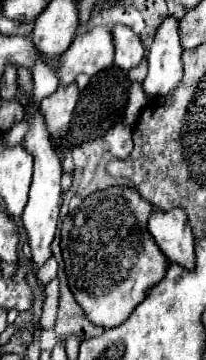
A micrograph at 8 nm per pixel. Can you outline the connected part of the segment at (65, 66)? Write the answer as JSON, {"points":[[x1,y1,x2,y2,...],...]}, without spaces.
{"points":[[93,27,91,31,77,35,71,47,61,55,61,61,47,61,63,85,75,81,79,73,95,75,113,63,113,41,109,27]]}

